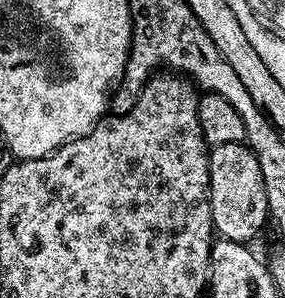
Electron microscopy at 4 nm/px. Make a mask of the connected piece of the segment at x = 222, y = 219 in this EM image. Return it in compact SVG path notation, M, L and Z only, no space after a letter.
M244 141L224 143L211 146L208 155L208 198L212 212L212 228L225 241L248 245L269 224L268 200L266 199L266 183L262 183L262 167L258 167L258 159L252 148Z

